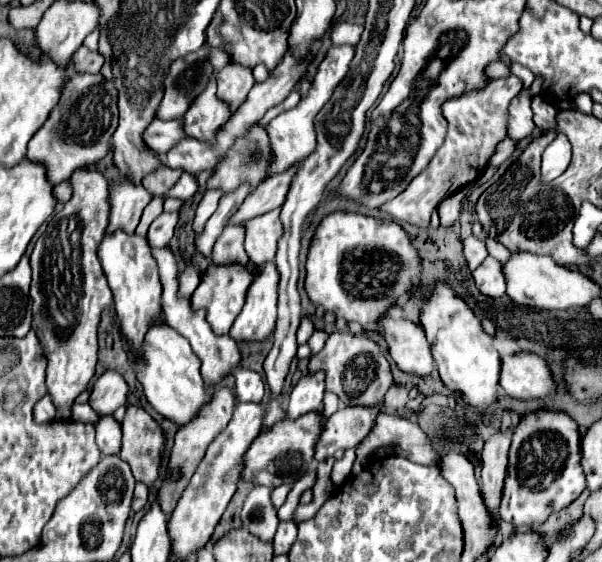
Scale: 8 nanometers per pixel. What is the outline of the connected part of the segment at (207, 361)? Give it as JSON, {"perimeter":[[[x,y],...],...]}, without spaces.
{"perimeter":[[[164,246],[164,248],[152,248],[152,256],[156,258],[158,262],[158,268],[160,268],[160,280],[162,280],[162,286],[164,286],[164,294],[162,294],[162,308],[164,308],[164,318],[166,318],[166,324],[170,328],[174,328],[178,334],[182,334],[192,350],[196,352],[196,356],[200,356],[202,360],[202,372],[204,372],[204,380],[208,380],[208,384],[218,384],[220,378],[224,374],[230,374],[230,370],[234,366],[240,366],[240,352],[238,352],[238,346],[236,342],[224,334],[224,336],[216,336],[206,320],[206,310],[192,310],[190,306],[190,298],[182,298],[178,296],[178,258],[174,254],[174,250],[170,246]]]}

